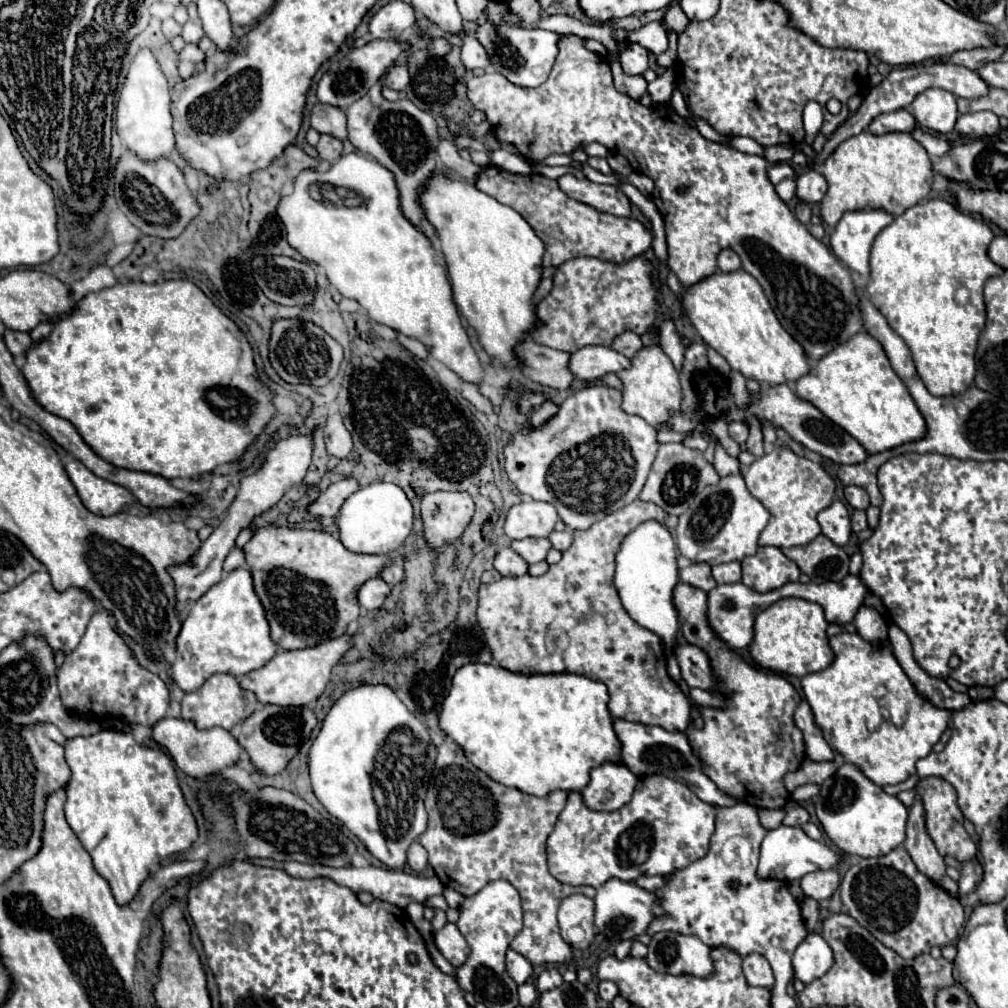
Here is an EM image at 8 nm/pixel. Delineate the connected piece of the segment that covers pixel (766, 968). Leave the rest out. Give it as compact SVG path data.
M751 953L751 955L747 955L743 959L743 975L745 975L747 983L753 985L753 987L773 989L773 985L775 985L775 977L771 973L771 965L759 953Z

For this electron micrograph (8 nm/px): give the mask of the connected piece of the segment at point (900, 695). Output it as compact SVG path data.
M841 631L839 635L829 637L831 651L835 655L833 663L817 673L809 673L801 679L803 695L813 711L815 725L823 731L829 745L851 765L859 767L865 777L875 785L897 785L907 777L915 775L915 763L921 757L927 757L933 745L939 741L941 733L947 729L951 713L947 709L937 709L925 701L909 677L903 673L893 651L889 647L875 649L871 643L863 641L857 633Z

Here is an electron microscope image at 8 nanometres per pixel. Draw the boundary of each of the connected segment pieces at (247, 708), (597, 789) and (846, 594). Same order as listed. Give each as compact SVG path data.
M215 673L211 679L207 679L203 683L203 687L199 687L193 693L187 693L181 701L181 717L183 719L191 719L195 721L197 729L211 729L211 727L223 727L227 731L231 731L237 723L245 721L255 707L259 707L259 701L255 697L255 693L245 691L239 681L233 675L227 673Z
M605 763L601 767L591 769L589 777L591 777L591 781L583 789L581 797L583 797L583 803L591 811L615 811L615 809L619 809L619 807L623 807L623 805L627 805L631 801L637 777L625 765L621 765L621 763Z
M847 575L839 583L833 583L833 581L821 583L821 585L817 585L817 583L807 583L807 585L803 585L803 583L787 583L781 589L773 589L773 591L767 591L767 593L759 593L759 591L751 589L751 593L739 593L739 601L743 601L743 605L759 605L759 611L763 611L765 607L769 607L771 603L775 603L779 599L799 597L799 599L805 599L805 601L821 605L827 623L835 623L835 625L843 627L843 625L847 625L847 623L853 621L855 613L859 611L863 599L865 599L865 595L867 595L867 589L861 583L861 579L857 575Z

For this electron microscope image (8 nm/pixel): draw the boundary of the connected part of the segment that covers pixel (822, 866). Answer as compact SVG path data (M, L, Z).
M777 827L771 829L763 843L761 843L761 857L759 857L759 867L757 867L757 877L761 879L779 879L779 881L795 881L801 879L807 873L813 871L825 871L825 869L835 869L841 861L841 853L831 849L829 845L815 841L805 835L803 829L799 827Z

